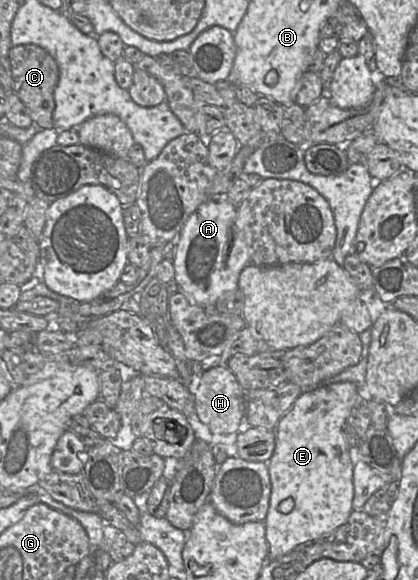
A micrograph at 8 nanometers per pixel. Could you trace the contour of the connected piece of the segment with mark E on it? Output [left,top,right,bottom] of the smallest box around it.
[264,382,358,559]

